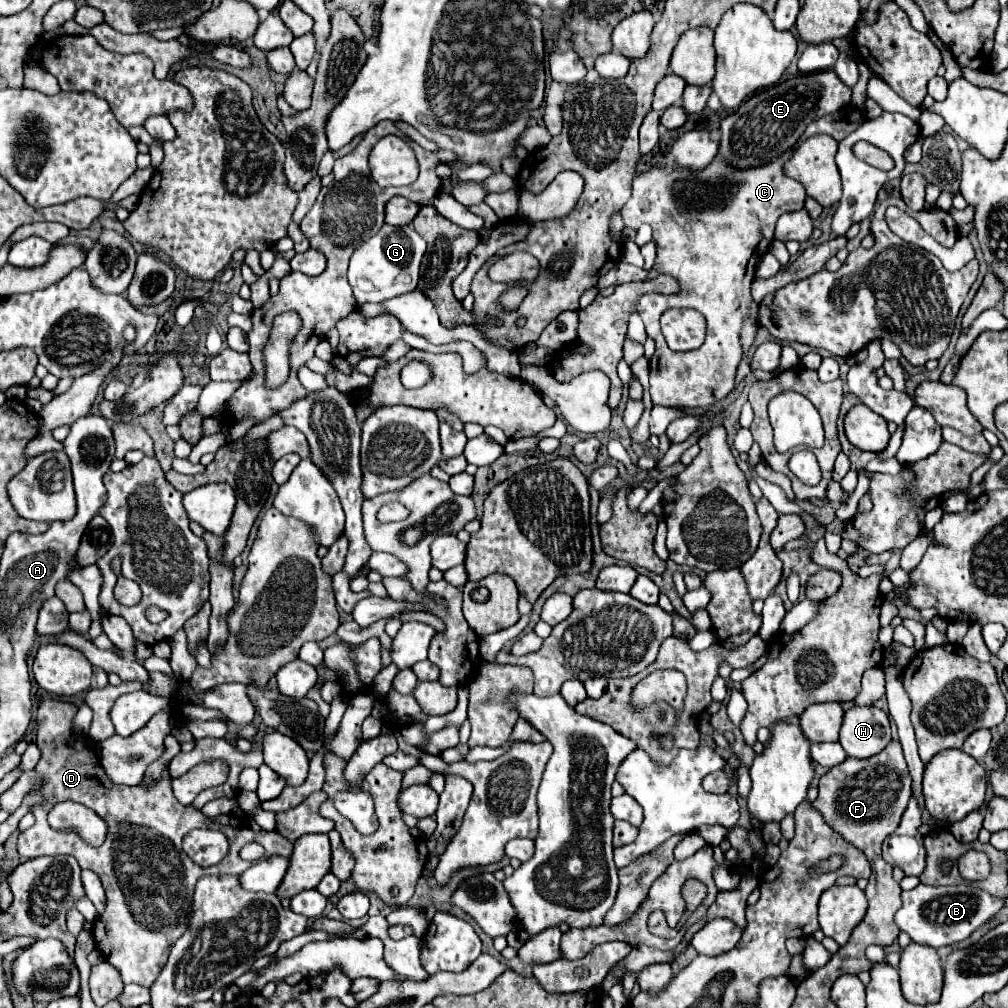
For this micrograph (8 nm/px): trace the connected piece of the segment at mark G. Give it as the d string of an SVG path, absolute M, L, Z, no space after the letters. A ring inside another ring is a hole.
M385 224L373 238L363 242L351 256L349 262L349 284L357 298L357 304L365 302L381 302L417 288L419 282L419 266L425 254L427 242L415 232L411 224L407 226L391 226Z

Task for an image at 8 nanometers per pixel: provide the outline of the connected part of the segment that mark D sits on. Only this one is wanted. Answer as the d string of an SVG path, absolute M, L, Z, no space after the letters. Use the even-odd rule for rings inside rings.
M43 700L37 708L37 746L41 750L41 760L35 766L39 780L39 788L33 788L31 794L39 794L43 798L41 804L35 804L29 812L35 816L35 824L25 830L23 834L19 834L19 854L23 858L37 858L37 856L47 856L47 854L71 854L77 858L81 868L93 870L105 888L107 894L107 908L105 912L97 918L95 928L93 928L93 936L95 936L95 946L101 950L101 954L121 972L121 978L125 984L141 984L141 986L151 986L153 980L157 978L157 972L161 972L161 968L165 966L165 960L169 958L169 952L173 948L173 944L177 942L177 938L183 936L183 932L187 930L187 922L191 916L191 908L193 908L193 888L197 884L197 880L201 876L225 876L225 874L243 874L251 862L245 862L239 858L239 852L247 842L259 842L265 848L265 854L269 856L285 856L289 858L293 852L293 844L289 840L285 840L279 832L247 832L247 826L241 818L237 816L229 816L229 814L219 814L215 818L207 818L203 812L191 808L191 806L183 806L177 802L177 798L173 796L171 790L171 776L169 776L169 768L165 766L161 778L151 780L149 784L145 784L145 780L141 780L141 784L137 786L125 786L125 784L111 784L109 776L105 772L101 772L101 762L97 752L93 750L93 744L89 738L85 736L77 736L73 730L73 718L77 714L77 706L71 702L63 702L63 700ZM61 800L71 800L71 802L79 802L87 808L91 808L93 812L97 812L97 816L101 820L107 822L107 838L99 848L93 848L89 844L85 844L75 832L57 832L47 824L47 812L51 810L53 804L61 802ZM193 828L211 828L211 830L223 830L225 836L229 836L229 854L225 856L225 860L213 868L201 868L197 864L193 864L193 860L181 850L181 840L183 836L193 830Z

